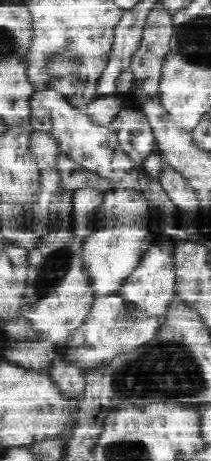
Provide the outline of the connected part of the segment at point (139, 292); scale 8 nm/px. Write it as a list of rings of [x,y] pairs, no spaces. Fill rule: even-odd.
[[[153,244],[142,254],[137,266],[133,269],[133,274],[125,279],[125,284],[117,290],[117,295],[121,296],[127,302],[131,302],[137,310],[147,313],[149,316],[159,316],[165,314],[169,302],[173,300],[175,292],[175,272],[173,270],[174,254],[169,250]]]

